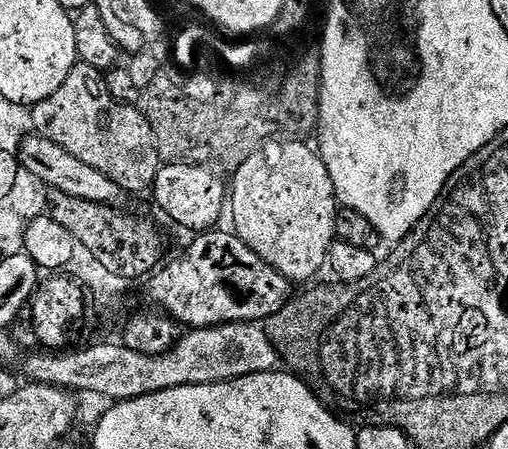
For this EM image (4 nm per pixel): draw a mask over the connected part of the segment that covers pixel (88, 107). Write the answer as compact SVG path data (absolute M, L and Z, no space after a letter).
M84 61L73 66L68 80L60 84L60 88L39 106L32 110L32 126L35 131L52 144L64 148L76 160L88 164L88 168L96 168L96 172L104 172L108 180L118 185L119 191L146 190L154 185L154 177L160 169L160 146L154 143L154 130L150 122L138 110L130 106L117 106L112 102L112 94L104 80L105 73Z

